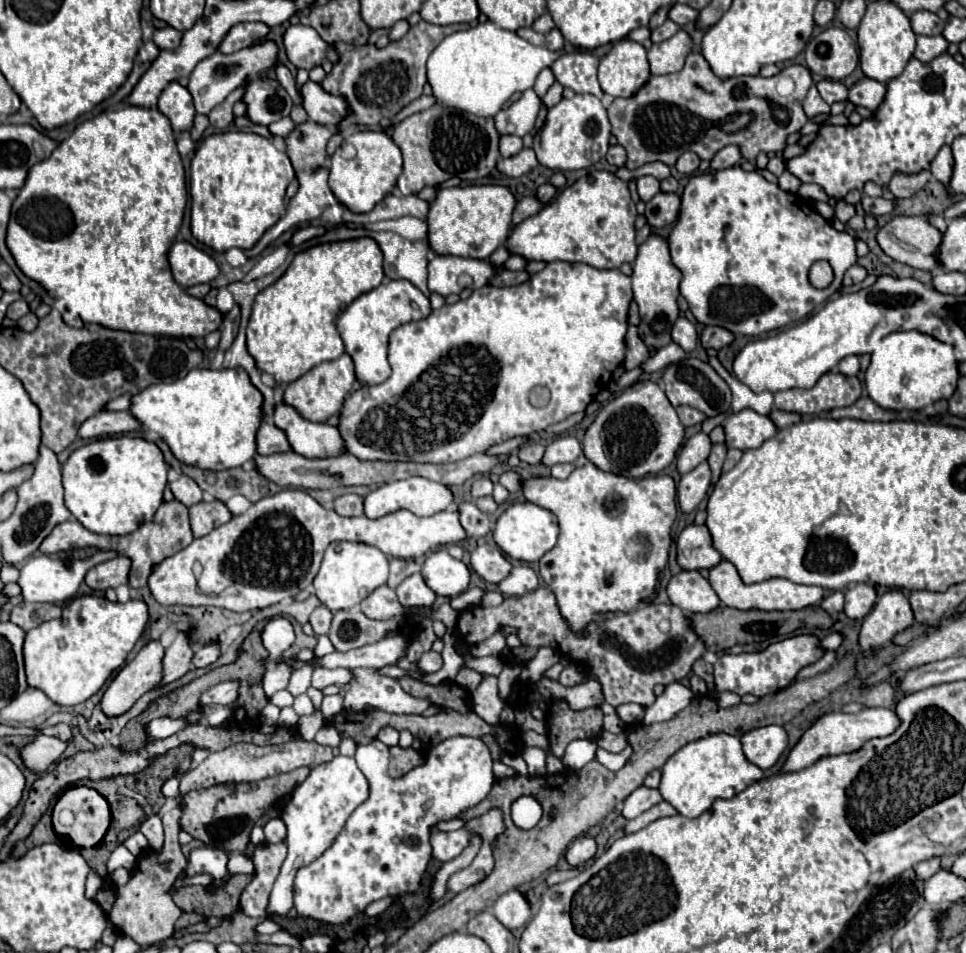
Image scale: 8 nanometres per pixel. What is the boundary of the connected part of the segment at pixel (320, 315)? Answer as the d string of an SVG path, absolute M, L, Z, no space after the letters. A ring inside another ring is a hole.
M369 237L341 243L323 243L297 253L283 277L255 297L251 321L247 325L247 351L255 359L257 369L273 375L277 385L287 385L303 377L315 365L341 357L345 347L335 327L337 315L361 293L379 287L383 279L383 255L379 253L379 245Z

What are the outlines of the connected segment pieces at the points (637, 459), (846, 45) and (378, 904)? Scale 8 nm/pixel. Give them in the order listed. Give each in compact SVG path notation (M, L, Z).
M637 381L597 411L581 443L585 457L601 471L637 479L663 471L675 459L683 435L683 425L661 387L653 381Z
M829 27L807 43L805 59L811 73L841 81L859 65L859 51L855 39L845 29Z
M385 897L385 899L379 899L379 901L373 901L373 903L369 903L367 905L367 909L365 909L365 913L367 913L367 917L377 917L377 915L381 915L389 905L391 905L391 901L393 899L389 899L389 897Z

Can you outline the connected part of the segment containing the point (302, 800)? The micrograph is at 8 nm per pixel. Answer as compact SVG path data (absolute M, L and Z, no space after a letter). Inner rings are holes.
M339 755L329 763L323 763L319 767L313 767L309 777L291 793L291 799L285 803L283 809L283 823L287 827L285 845L289 849L287 859L281 867L281 873L273 885L273 891L269 895L267 903L267 919L279 915L285 917L293 907L293 877L295 871L303 865L309 865L317 857L323 855L343 829L349 815L369 797L369 783L365 775L357 769L357 763L353 757Z

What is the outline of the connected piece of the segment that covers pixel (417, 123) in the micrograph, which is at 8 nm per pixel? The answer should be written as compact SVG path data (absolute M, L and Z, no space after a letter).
M433 105L397 123L391 139L403 153L403 175L411 193L419 193L423 187L439 185L451 177L463 181L483 179L499 161L499 133L491 117L483 119L459 109L443 109L441 105Z

